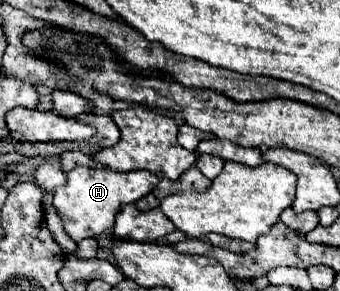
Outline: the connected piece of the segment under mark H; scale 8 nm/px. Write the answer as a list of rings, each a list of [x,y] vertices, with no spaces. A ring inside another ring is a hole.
[[[75,167],[75,171],[67,173],[67,183],[55,189],[53,207],[59,211],[67,235],[79,243],[87,237],[97,237],[103,231],[111,229],[121,207],[149,195],[157,187],[157,183],[159,183],[159,177],[151,171],[119,173],[105,167],[103,169]]]

